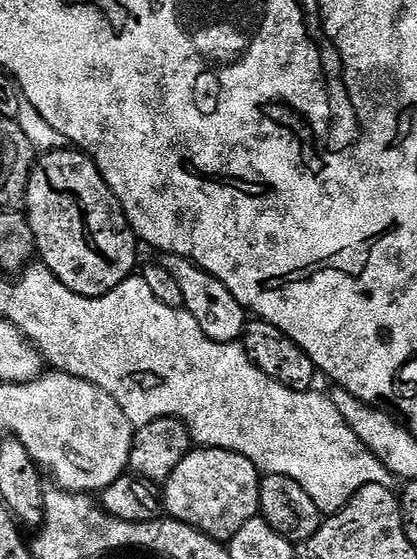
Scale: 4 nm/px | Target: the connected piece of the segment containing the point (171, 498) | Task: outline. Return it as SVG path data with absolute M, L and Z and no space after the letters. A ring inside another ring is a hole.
M217 447L193 449L163 484L162 507L171 518L206 533L211 539L230 541L246 521L259 516L261 478L256 466L238 453Z

